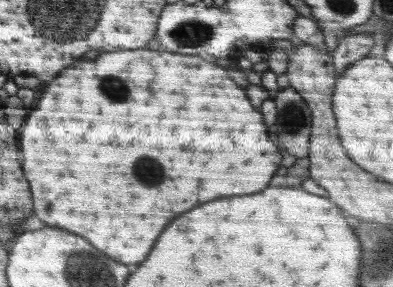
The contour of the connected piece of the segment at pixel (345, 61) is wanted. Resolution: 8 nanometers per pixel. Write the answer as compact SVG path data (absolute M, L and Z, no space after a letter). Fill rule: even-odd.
M360 33L350 37L344 37L339 41L338 47L332 51L335 70L344 73L344 70L356 60L366 57L366 53L374 53L377 47L376 38L370 33Z

